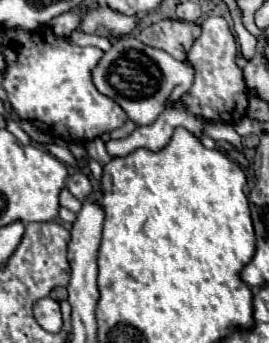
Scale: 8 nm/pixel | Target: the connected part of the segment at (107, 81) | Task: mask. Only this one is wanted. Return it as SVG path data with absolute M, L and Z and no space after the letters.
M121 36L93 68L91 80L103 96L111 98L125 110L129 120L133 120L137 126L147 126L155 122L167 104L179 100L191 88L193 68L189 68L185 62L177 62L165 50L151 48L133 36Z

